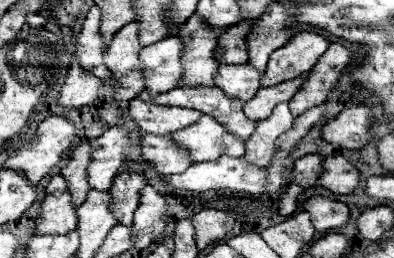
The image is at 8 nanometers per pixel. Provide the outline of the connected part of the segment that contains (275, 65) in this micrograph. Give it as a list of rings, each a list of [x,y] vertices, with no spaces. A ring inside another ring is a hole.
[[[298,32],[284,48],[272,52],[268,70],[264,72],[264,86],[276,86],[296,76],[308,74],[318,58],[326,52],[328,40],[318,32]]]

